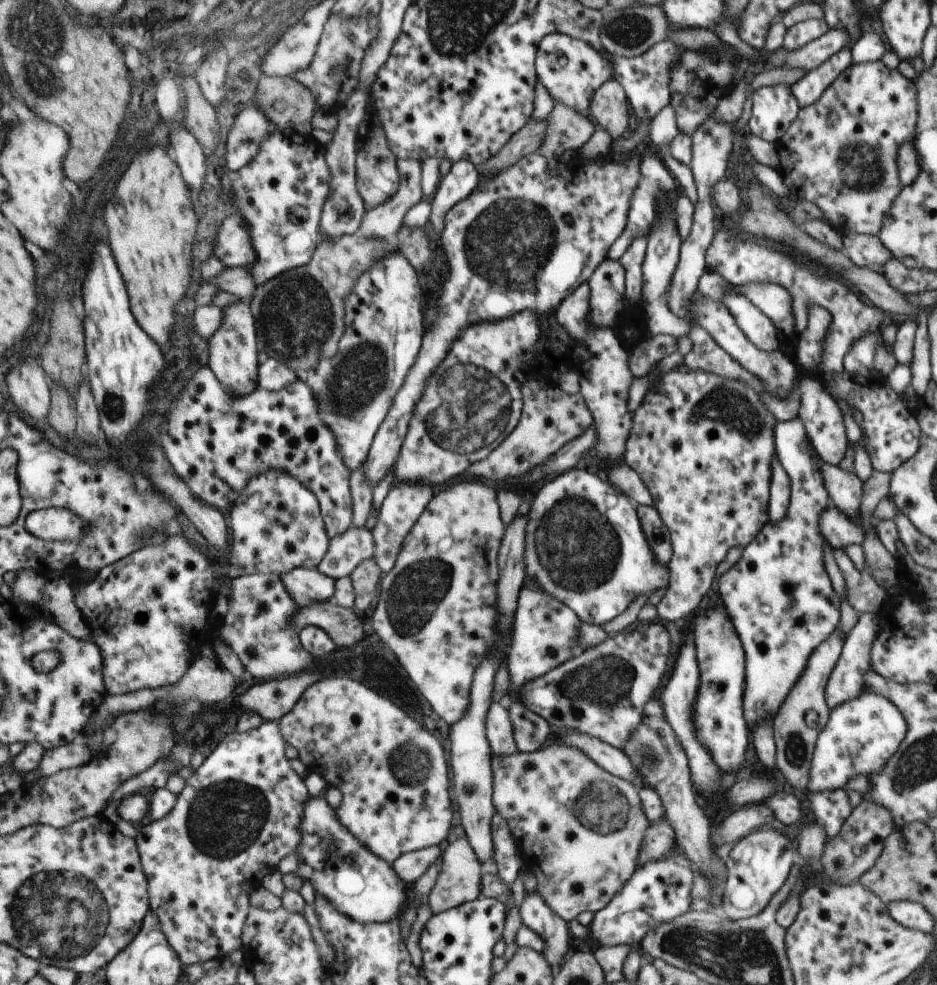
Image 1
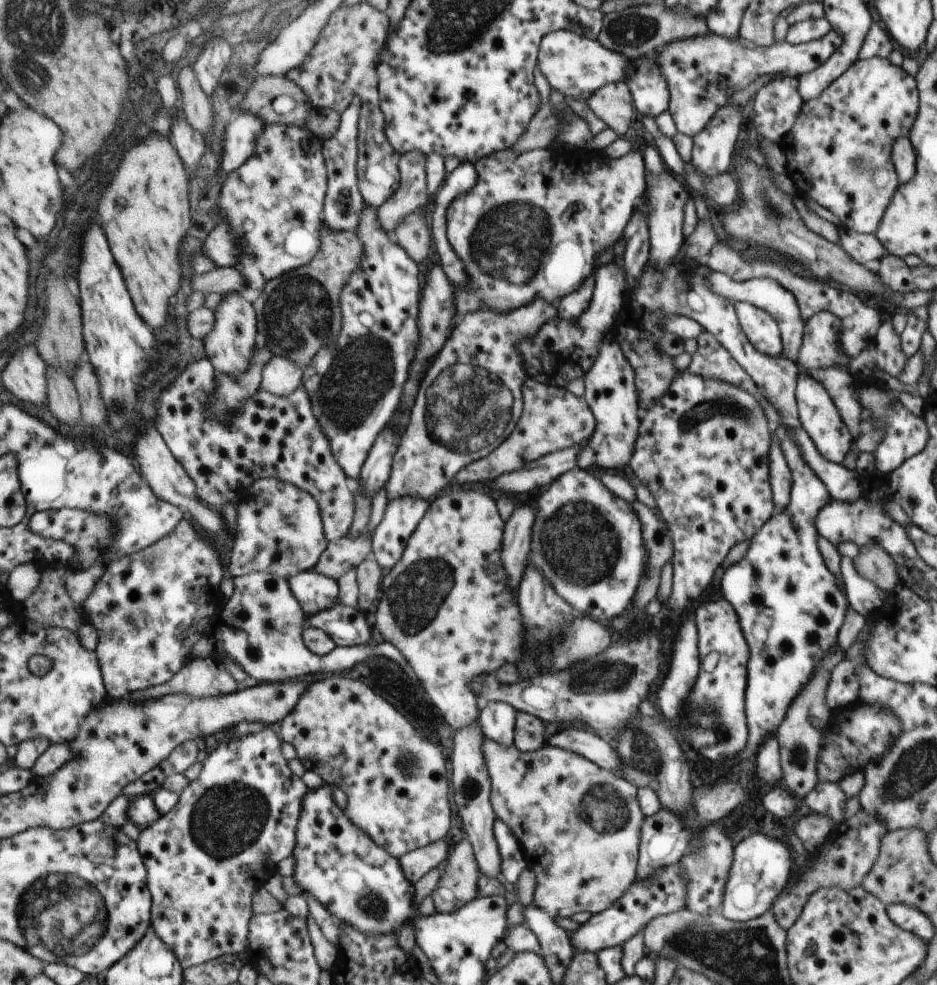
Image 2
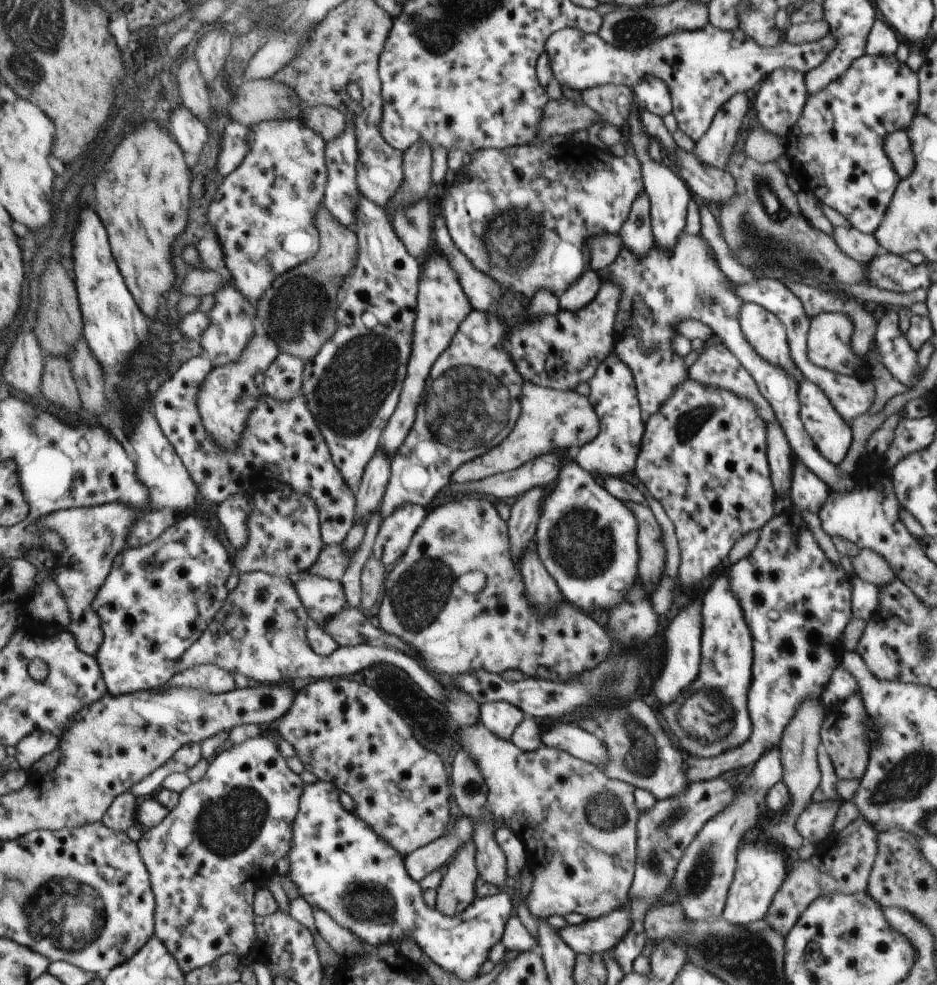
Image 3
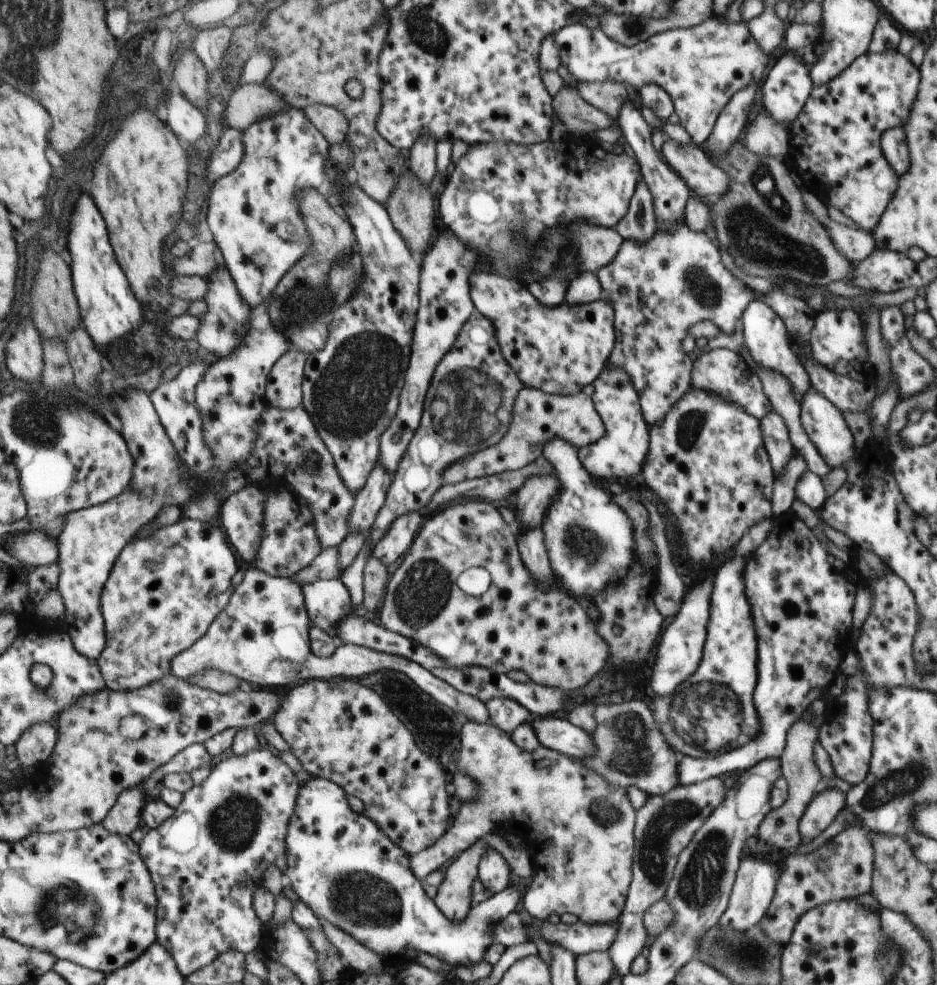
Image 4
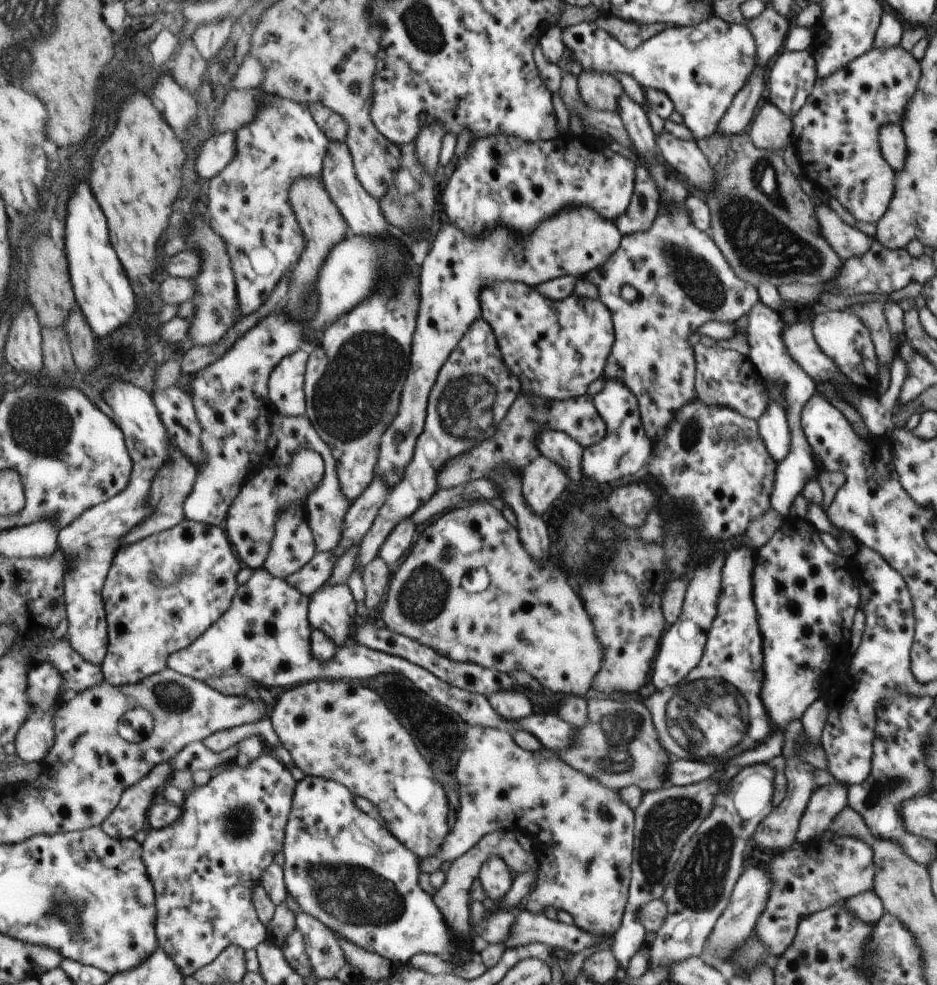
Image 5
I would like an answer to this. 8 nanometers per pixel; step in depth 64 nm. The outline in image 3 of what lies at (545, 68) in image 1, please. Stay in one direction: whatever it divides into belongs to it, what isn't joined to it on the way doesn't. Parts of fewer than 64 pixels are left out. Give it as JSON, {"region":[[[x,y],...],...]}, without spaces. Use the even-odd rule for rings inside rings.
{"region":[[[708,24],[703,30],[679,30],[654,45],[630,50],[614,47],[600,39],[598,34],[585,34],[576,27],[566,27],[553,33],[545,42],[545,54],[557,84],[581,93],[607,83],[632,88],[650,75],[661,79],[671,95],[671,114],[677,121],[677,129],[696,142],[708,131],[716,112],[732,96],[747,93],[779,69],[806,74],[821,66],[836,46],[837,39],[829,33],[821,40],[802,45],[781,40],[778,45],[765,47],[745,36],[739,27],[729,32],[714,29]]]}

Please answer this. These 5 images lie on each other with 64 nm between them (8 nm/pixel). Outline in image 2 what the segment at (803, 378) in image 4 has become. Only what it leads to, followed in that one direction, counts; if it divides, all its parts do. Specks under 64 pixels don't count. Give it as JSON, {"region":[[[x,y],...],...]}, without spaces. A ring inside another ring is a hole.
{"region":[[[734,301],[734,306],[749,342],[761,354],[782,357],[782,340],[776,320],[750,302]]]}

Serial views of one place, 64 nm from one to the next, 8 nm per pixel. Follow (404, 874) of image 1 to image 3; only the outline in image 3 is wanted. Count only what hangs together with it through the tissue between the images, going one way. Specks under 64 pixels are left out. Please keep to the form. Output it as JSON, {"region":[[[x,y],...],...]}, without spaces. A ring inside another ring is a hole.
{"region":[[[462,816],[449,834],[404,856],[408,874],[417,882],[422,882],[428,874],[439,869],[448,858],[456,854],[467,841],[472,841],[471,832],[473,823]]]}

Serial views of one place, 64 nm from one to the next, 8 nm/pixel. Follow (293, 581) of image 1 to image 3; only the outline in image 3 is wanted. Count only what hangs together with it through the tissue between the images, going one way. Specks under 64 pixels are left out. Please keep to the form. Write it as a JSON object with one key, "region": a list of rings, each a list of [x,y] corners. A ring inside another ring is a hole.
{"region":[[[311,573],[304,574],[295,581],[313,624],[324,626],[349,606],[341,581],[326,579]]]}

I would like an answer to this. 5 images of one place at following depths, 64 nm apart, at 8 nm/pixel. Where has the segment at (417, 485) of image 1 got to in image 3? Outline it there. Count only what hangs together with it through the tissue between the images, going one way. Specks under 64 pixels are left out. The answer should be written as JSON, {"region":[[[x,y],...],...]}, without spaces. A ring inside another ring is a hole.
{"region":[[[406,503],[399,505],[390,517],[384,517],[373,545],[372,556],[386,566],[394,566],[405,554],[428,511],[422,506]]]}

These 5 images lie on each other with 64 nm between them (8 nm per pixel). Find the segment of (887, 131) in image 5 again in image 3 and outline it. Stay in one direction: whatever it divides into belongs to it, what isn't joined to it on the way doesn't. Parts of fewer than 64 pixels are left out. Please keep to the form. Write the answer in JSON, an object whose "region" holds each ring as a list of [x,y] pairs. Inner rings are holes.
{"region":[[[897,131],[889,135],[885,141],[885,152],[892,160],[893,167],[902,179],[910,177],[916,169],[916,156],[906,131]]]}

